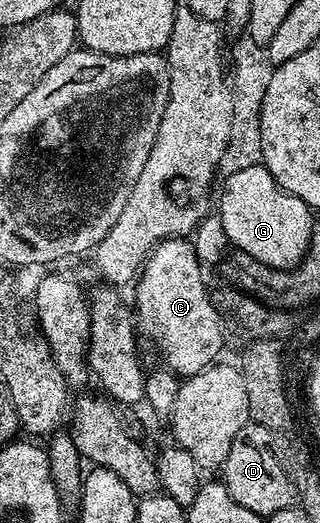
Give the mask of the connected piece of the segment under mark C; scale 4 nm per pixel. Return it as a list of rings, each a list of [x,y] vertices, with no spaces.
[[[187,237],[167,238],[162,240],[148,254],[144,268],[134,283],[136,289],[136,306],[134,302],[134,321],[138,327],[141,339],[149,338],[160,349],[160,358],[172,363],[177,370],[193,371],[204,366],[215,354],[220,344],[220,333],[217,325],[220,323],[218,312],[210,297],[210,290],[204,287],[205,271],[200,265],[191,241]]]

